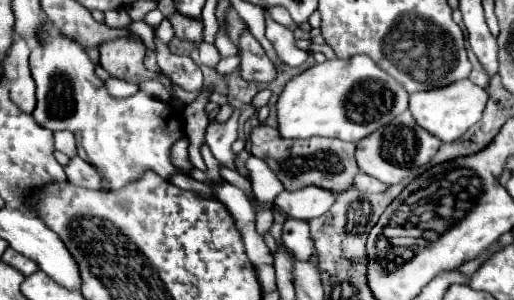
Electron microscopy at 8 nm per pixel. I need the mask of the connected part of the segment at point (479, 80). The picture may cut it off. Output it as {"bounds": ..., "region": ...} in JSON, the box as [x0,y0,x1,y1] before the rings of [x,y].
{"bounds":[465,39,490,89],"region":[[[466,39],[465,41],[465,47],[467,50],[468,58],[470,59],[471,63],[473,63],[473,69],[470,73],[469,78],[476,85],[480,86],[483,89],[486,89],[489,85],[490,80],[485,71],[483,70],[481,64],[479,63],[477,57],[472,52],[468,39]]]}

